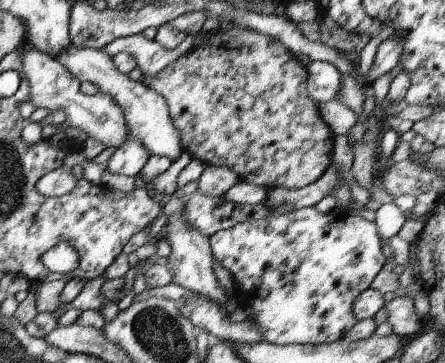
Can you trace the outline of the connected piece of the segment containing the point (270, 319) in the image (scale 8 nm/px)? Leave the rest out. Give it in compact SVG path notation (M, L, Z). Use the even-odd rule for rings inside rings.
M304 207L278 217L238 223L210 237L214 261L232 273L234 287L248 295L248 303L258 301L258 329L262 341L272 345L328 345L344 341L350 329L358 323L352 311L354 299L372 287L374 277L386 263L386 251L380 247L376 223L358 215L348 215L344 209L318 213L314 207Z

